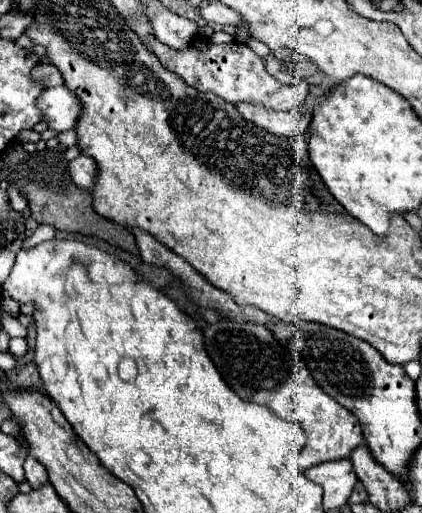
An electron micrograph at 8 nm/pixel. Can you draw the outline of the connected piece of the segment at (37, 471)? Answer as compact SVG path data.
M28 457L24 461L24 473L26 473L26 481L32 485L32 489L38 489L38 487L48 483L46 469L36 459L32 459L32 457Z

